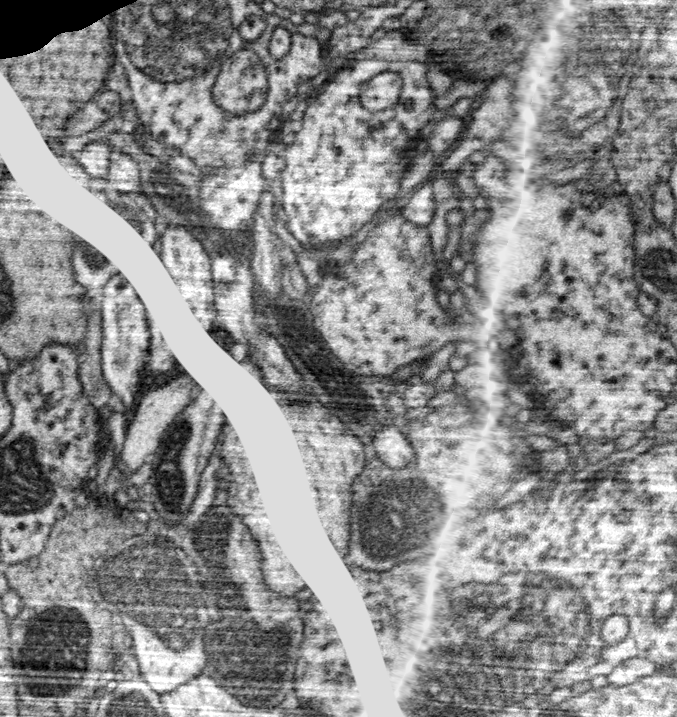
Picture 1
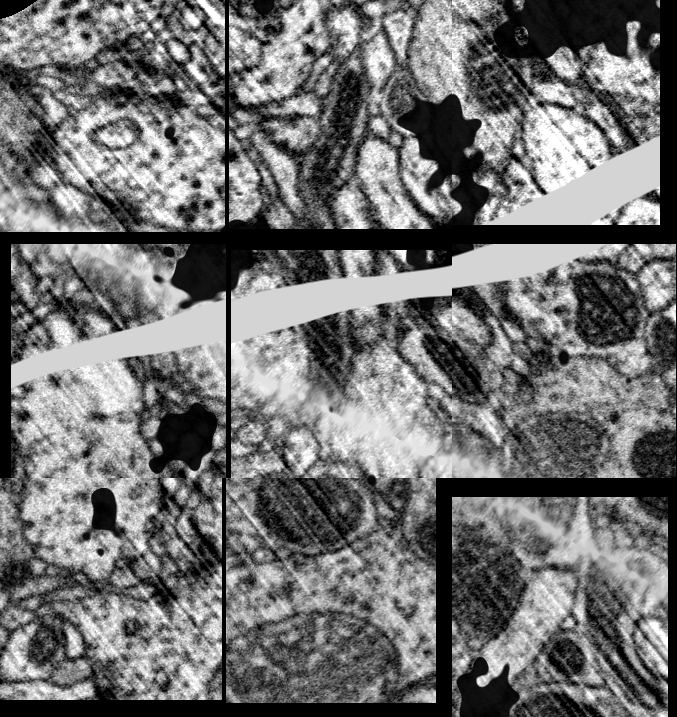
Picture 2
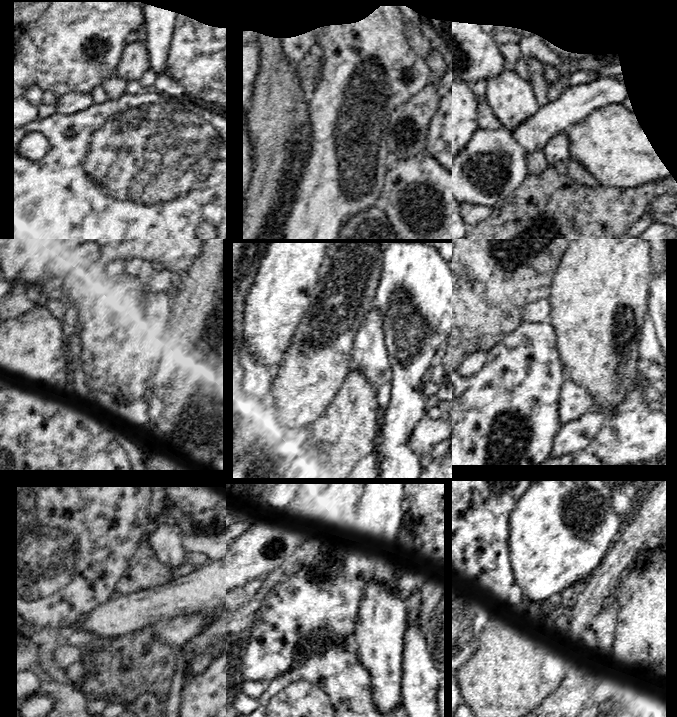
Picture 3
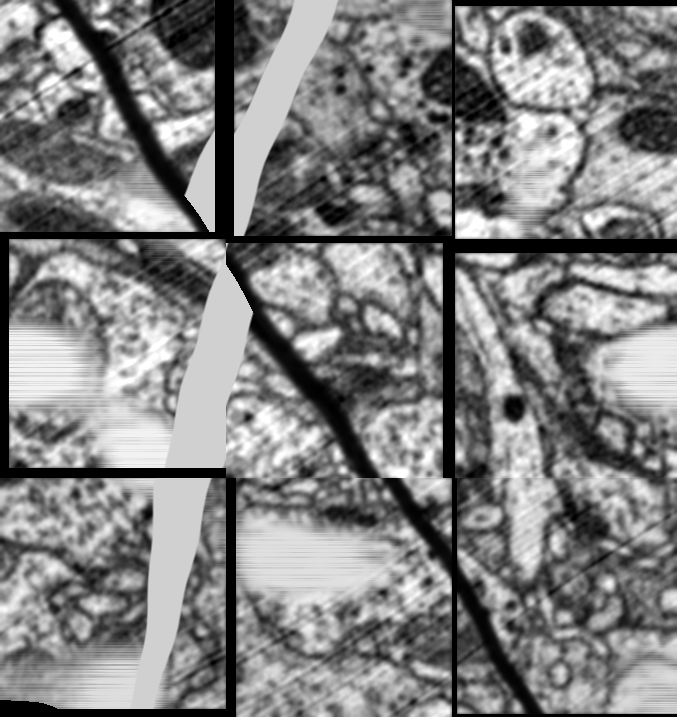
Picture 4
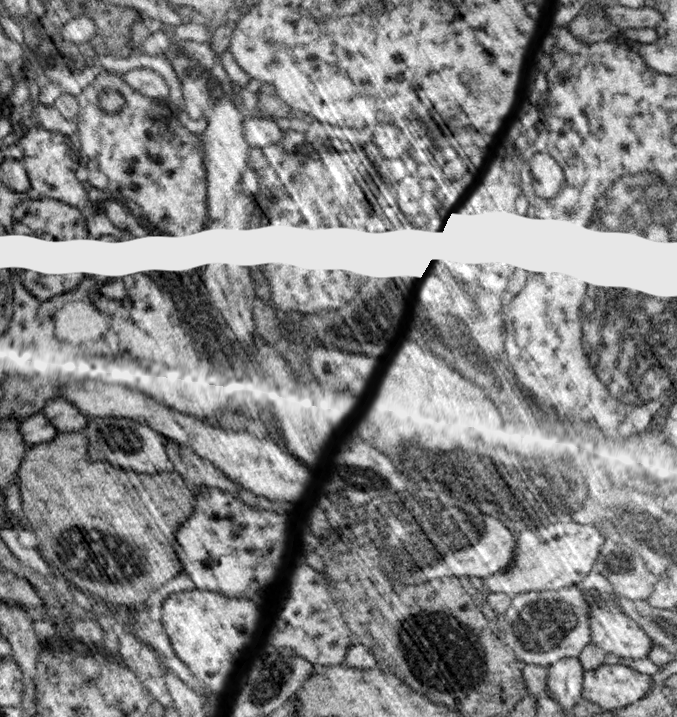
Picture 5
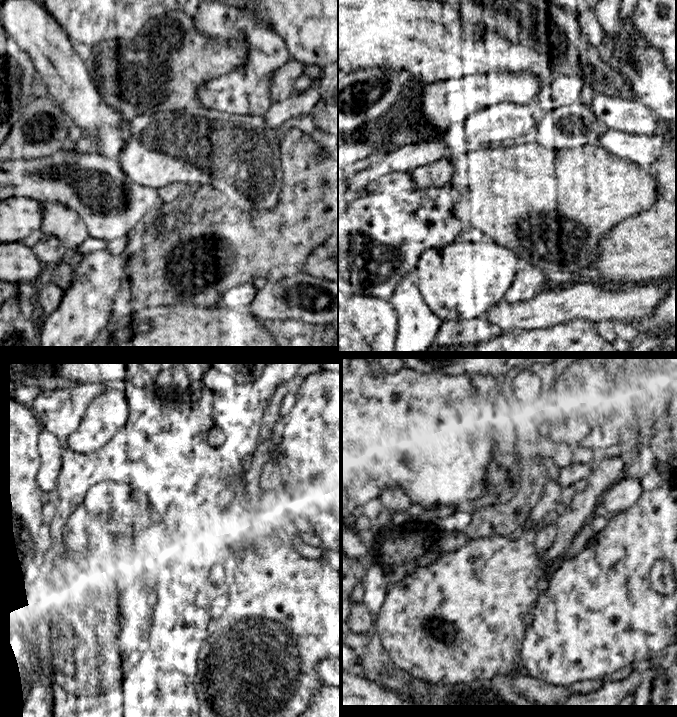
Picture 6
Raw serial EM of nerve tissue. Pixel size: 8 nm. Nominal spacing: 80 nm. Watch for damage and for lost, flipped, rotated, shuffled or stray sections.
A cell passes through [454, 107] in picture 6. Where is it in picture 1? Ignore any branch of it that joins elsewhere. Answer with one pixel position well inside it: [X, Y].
[187, 265]

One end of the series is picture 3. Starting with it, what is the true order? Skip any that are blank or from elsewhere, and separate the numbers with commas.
3, 4, 5, 1, 2, 6

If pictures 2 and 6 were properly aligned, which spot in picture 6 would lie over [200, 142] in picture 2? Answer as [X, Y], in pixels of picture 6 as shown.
[625, 641]

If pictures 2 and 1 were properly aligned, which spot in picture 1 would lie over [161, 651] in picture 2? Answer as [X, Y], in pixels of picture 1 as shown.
[619, 531]

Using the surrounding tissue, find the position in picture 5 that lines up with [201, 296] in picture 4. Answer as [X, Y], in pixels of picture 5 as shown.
[490, 366]

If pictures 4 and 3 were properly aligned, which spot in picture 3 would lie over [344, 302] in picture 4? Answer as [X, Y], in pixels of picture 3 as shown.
[309, 423]

